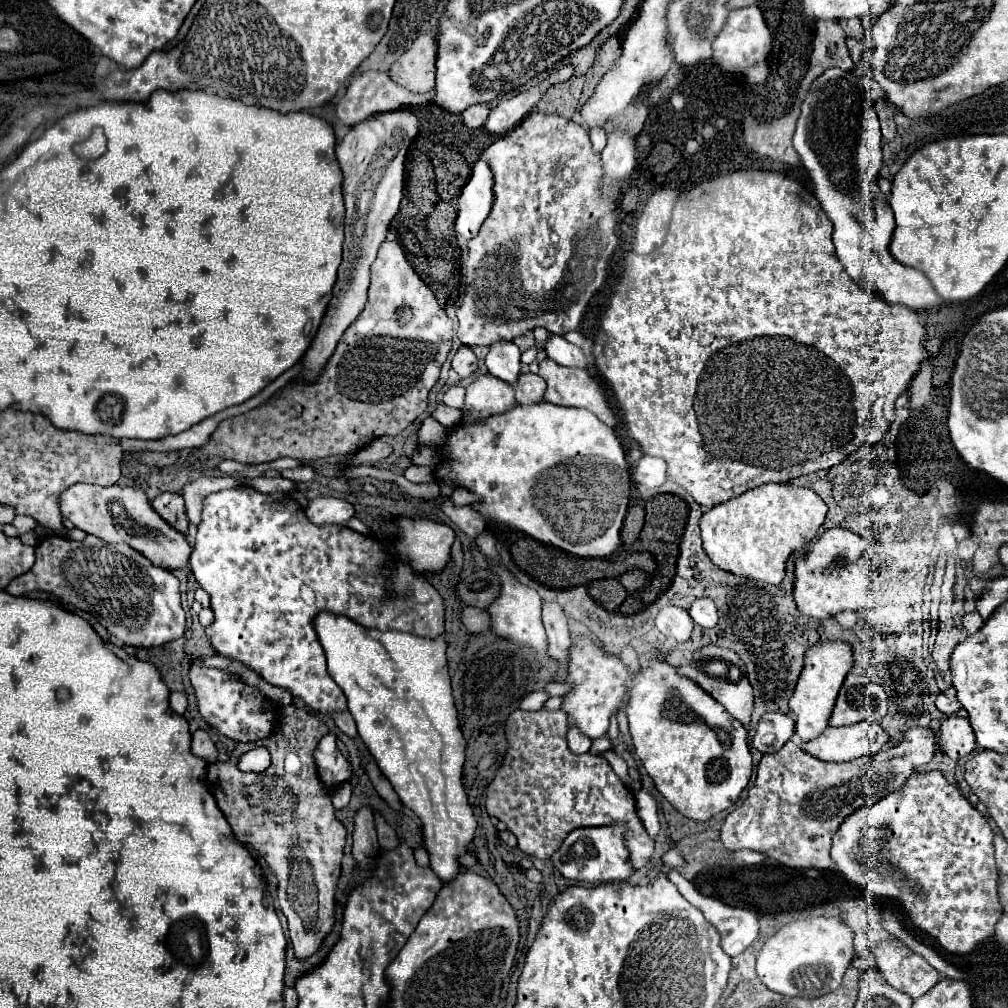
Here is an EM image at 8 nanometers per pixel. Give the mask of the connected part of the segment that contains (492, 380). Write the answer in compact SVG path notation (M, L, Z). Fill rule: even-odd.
M492 374L476 376L476 380L466 388L464 414L470 418L488 418L492 414L500 414L510 410L516 404L514 386L502 382Z

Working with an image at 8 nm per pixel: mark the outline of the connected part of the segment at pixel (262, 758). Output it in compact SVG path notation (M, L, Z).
M264 746L244 752L238 760L238 768L242 772L260 772L266 770L266 766L268 766L268 750Z

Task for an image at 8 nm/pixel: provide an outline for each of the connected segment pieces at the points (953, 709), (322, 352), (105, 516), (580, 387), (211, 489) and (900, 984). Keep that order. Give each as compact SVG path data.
M938 694L936 706L938 706L938 710L940 710L942 714L946 714L946 716L952 716L952 714L956 714L956 712L962 708L956 698L948 698L946 694Z
M404 110L384 112L372 116L344 136L336 146L336 156L344 172L344 204L346 204L346 240L344 240L344 260L338 268L338 282L334 286L334 296L326 310L326 316L304 356L304 378L316 380L318 372L332 356L344 330L356 320L360 310L364 310L370 286L370 266L376 260L378 246L386 238L386 230L394 214L398 212L404 188L404 158L410 142L418 134L418 118Z
M74 484L60 496L62 516L68 518L76 528L98 536L108 544L128 544L140 554L144 554L154 566L164 566L166 570L178 570L188 566L192 548L184 534L168 526L156 510L146 500L146 494L138 488L120 486L94 486L94 484Z
M544 358L540 362L538 372L548 388L544 394L544 400L558 406L572 406L572 408L586 408L594 412L604 424L614 426L612 410L604 398L602 388L598 382L594 382L586 368L566 368L556 364L550 358Z
M222 476L222 478L198 478L192 484L188 484L182 492L184 500L186 500L186 516L190 522L198 524L200 522L200 514L202 514L202 506L204 506L204 498L208 498L208 494L220 492L220 490L230 490L230 488L238 488L240 482L232 476Z
M900 940L876 944L872 952L886 982L912 998L926 994L940 980L940 974Z

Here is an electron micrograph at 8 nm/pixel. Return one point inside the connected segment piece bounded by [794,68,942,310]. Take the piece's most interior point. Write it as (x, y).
(838, 137)

